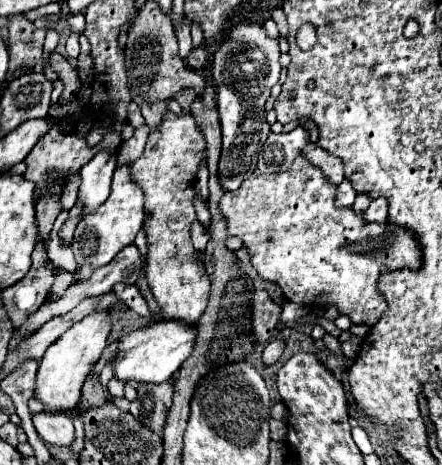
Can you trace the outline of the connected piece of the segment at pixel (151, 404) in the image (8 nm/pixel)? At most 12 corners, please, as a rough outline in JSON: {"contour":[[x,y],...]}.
{"contour":[[174,378],[138,384],[130,404],[136,420],[162,434],[174,394]]}

